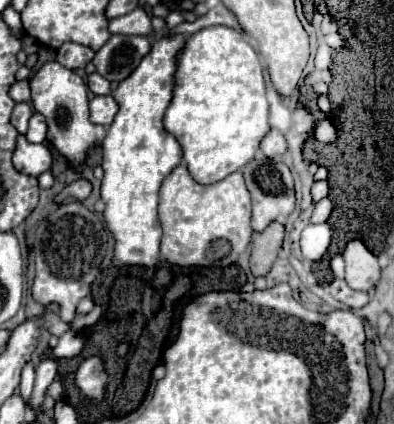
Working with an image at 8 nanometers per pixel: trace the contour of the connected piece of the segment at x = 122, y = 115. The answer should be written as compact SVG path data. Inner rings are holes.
M170 35L162 37L152 43L152 49L146 57L142 57L140 65L126 77L124 81L118 83L116 91L112 93L116 103L120 105L106 139L102 141L102 153L104 153L104 179L102 179L102 201L106 203L104 209L104 221L108 229L112 231L116 239L114 247L114 265L146 265L154 267L160 259L160 237L162 237L162 227L158 221L158 193L164 177L182 161L182 149L172 133L168 133L162 125L162 117L166 107L172 101L172 89L174 89L174 73L178 67L178 57L184 49L186 37L184 35Z

